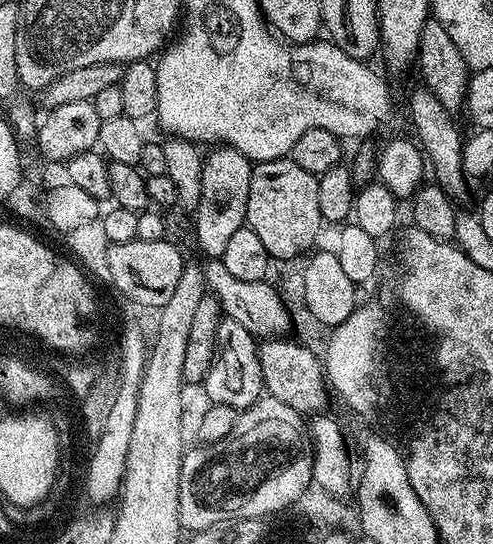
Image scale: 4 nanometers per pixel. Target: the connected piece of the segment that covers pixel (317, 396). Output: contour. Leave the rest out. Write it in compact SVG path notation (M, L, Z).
M265 339L260 342L257 354L263 371L264 392L302 415L320 414L331 398L322 358L318 354L316 357L307 346L289 340Z

